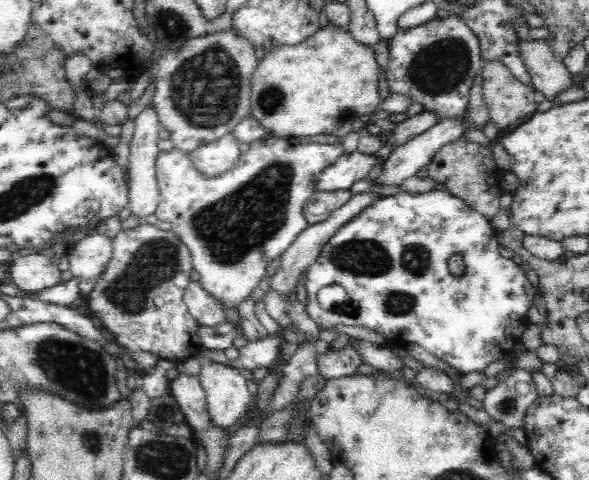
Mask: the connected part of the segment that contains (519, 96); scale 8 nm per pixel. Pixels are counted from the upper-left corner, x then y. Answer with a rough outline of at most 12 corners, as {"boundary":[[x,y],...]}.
{"boundary":[[501,59],[484,60],[491,122],[514,128],[537,112],[534,94]]}

